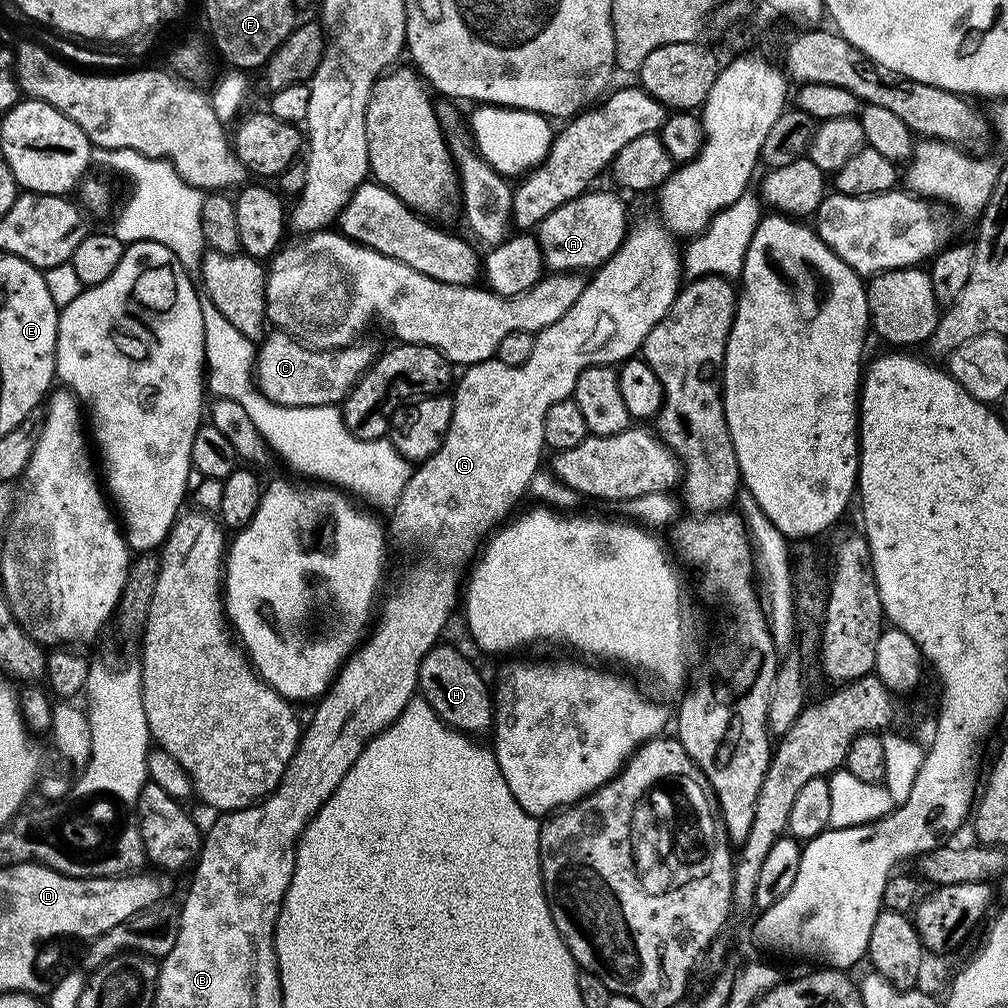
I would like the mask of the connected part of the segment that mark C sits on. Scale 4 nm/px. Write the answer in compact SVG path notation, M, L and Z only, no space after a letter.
M269 331L259 341L254 357L255 387L259 395L265 396L277 408L339 405L374 359L371 346L364 343L349 344L332 352L320 352L316 348L305 348L298 344L294 337L285 332Z

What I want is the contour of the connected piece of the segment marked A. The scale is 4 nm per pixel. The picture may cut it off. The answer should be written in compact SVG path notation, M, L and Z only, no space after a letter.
M589 190L584 195L558 206L535 229L536 241L544 255L544 267L553 273L587 273L601 268L622 246L630 231L624 204L612 192Z

